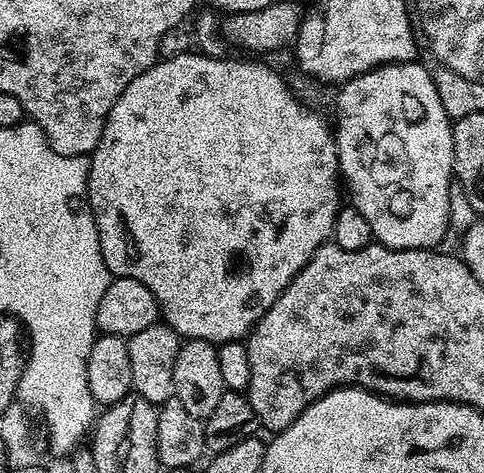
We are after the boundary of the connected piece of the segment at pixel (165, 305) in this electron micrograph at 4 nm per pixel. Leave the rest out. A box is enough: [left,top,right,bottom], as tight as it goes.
[87,51,342,345]

